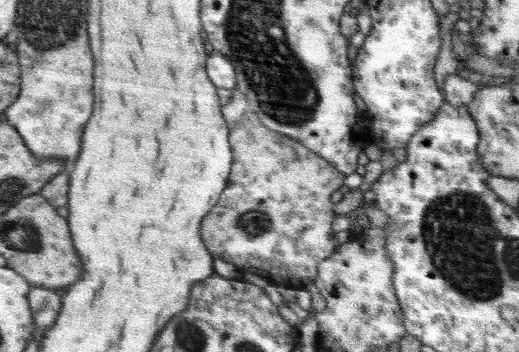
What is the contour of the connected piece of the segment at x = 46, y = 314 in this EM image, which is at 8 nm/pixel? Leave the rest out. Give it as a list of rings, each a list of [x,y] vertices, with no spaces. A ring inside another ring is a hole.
[[[33,286],[29,294],[30,307],[34,313],[35,334],[42,332],[55,322],[61,310],[61,296],[55,290]]]

